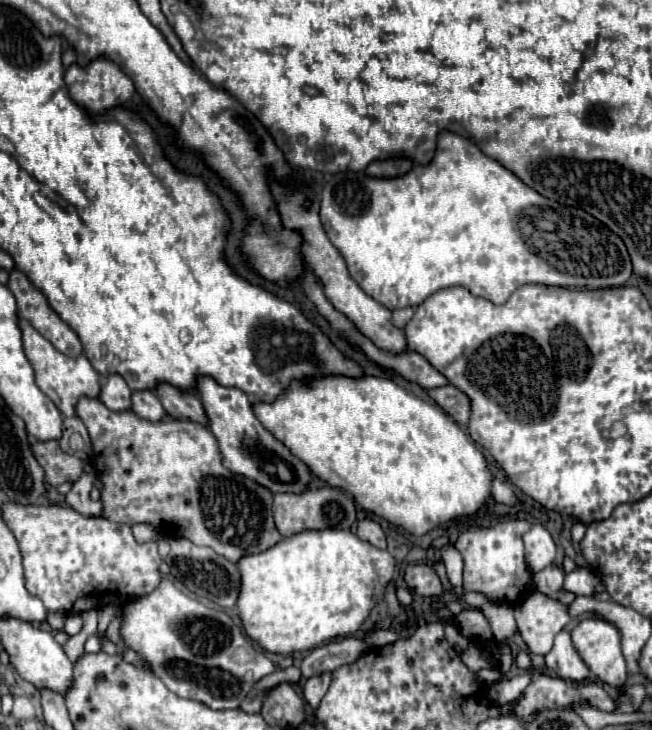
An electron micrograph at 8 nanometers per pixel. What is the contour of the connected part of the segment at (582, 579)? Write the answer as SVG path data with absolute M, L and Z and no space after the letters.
M575 568L573 572L565 574L563 588L569 592L575 592L577 596L591 596L595 592L595 584L599 582L597 574L591 568Z

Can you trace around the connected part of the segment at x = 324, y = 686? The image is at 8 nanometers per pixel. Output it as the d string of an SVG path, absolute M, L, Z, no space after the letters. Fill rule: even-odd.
M323 672L319 676L311 676L307 680L307 684L303 686L303 694L305 694L305 700L309 702L309 706L313 710L317 710L321 698L325 696L325 692L329 690L329 684L331 684L331 674L329 672Z

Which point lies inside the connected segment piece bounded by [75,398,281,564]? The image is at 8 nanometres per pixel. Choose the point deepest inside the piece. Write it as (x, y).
(169, 474)

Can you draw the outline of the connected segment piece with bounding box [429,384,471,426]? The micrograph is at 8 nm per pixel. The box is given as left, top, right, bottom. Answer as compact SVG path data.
M443 386L443 388L433 388L429 390L429 396L451 416L459 426L467 426L469 414L471 414L471 402L469 398L457 390L455 386Z

